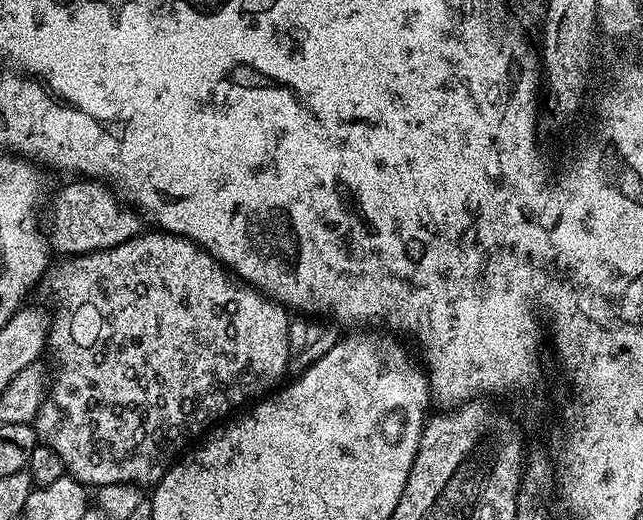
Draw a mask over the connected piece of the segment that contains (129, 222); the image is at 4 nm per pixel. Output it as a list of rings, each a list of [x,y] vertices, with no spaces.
[[[95,178],[80,183],[84,184],[66,185],[57,194],[56,201],[52,204],[50,244],[55,251],[57,248],[58,251],[64,252],[60,254],[65,257],[81,256],[87,252],[113,248],[122,242],[132,240],[134,237],[141,235],[141,217],[131,207],[129,207],[130,209],[123,208],[116,201],[117,193],[107,183]]]

